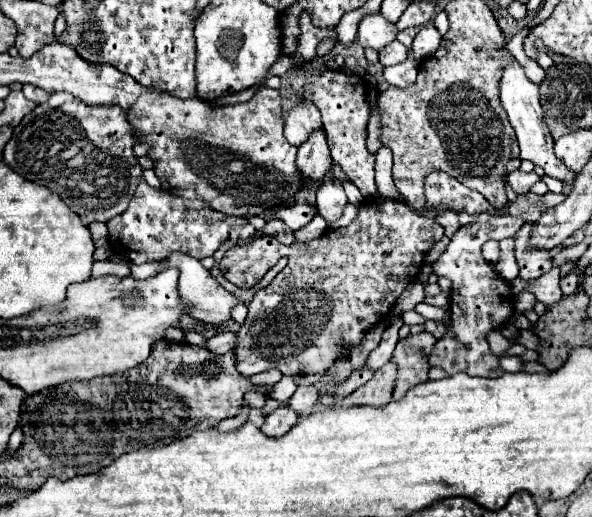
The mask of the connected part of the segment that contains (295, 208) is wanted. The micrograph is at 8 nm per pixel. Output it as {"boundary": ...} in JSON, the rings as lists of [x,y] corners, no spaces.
{"boundary":[[[296,202],[296,204],[292,204],[292,206],[288,206],[288,208],[282,208],[280,212],[276,212],[276,218],[284,220],[284,222],[290,226],[290,230],[298,230],[298,228],[306,226],[306,224],[312,220],[314,212],[316,212],[316,210],[314,210],[310,204],[306,204],[306,202]]]}

